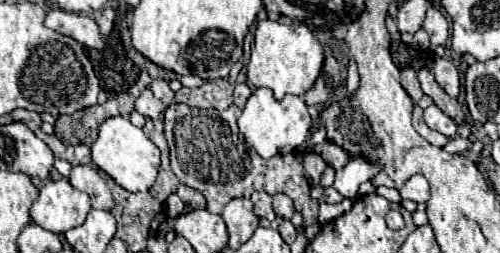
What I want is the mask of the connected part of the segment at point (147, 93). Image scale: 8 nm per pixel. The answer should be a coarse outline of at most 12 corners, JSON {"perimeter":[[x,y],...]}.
{"perimeter":[[143,90],[135,110],[147,118],[159,118],[165,104]]}

